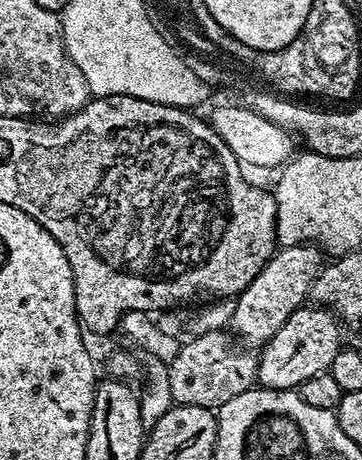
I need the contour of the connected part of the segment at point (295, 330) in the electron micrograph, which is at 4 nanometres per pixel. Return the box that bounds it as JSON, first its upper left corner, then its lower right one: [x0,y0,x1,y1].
[257,307,343,390]

